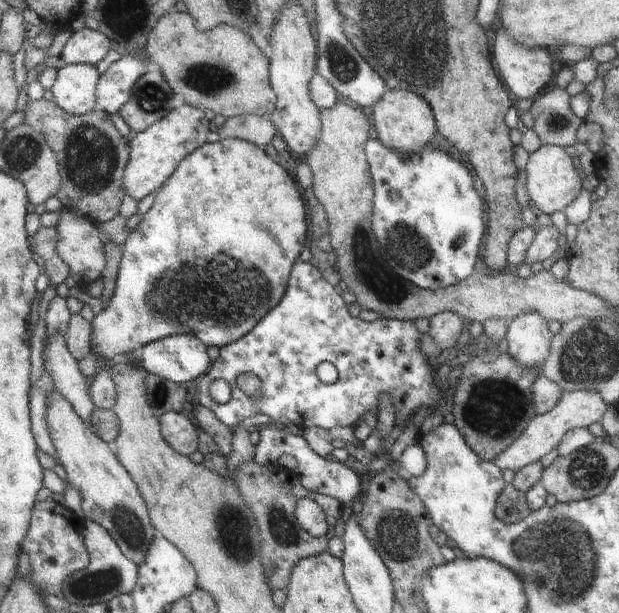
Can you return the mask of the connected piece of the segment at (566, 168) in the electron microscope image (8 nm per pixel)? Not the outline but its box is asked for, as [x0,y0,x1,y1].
[526,145,582,215]

